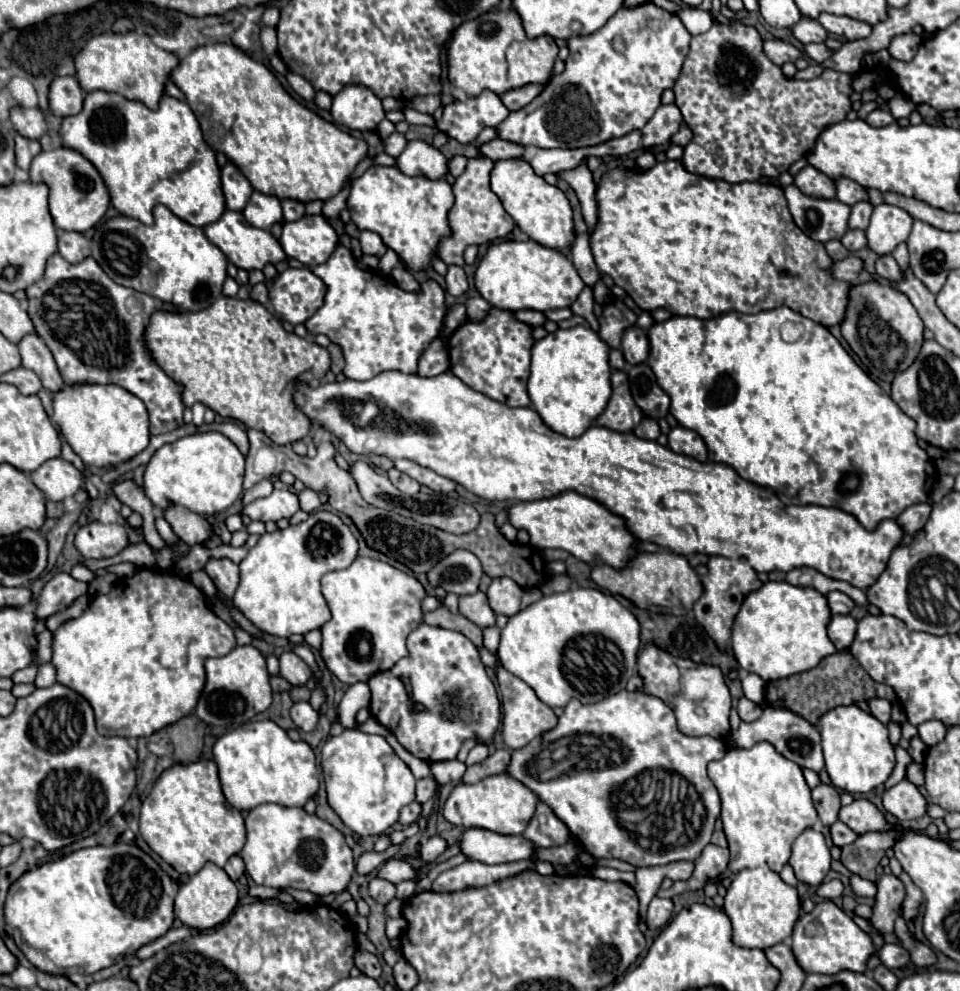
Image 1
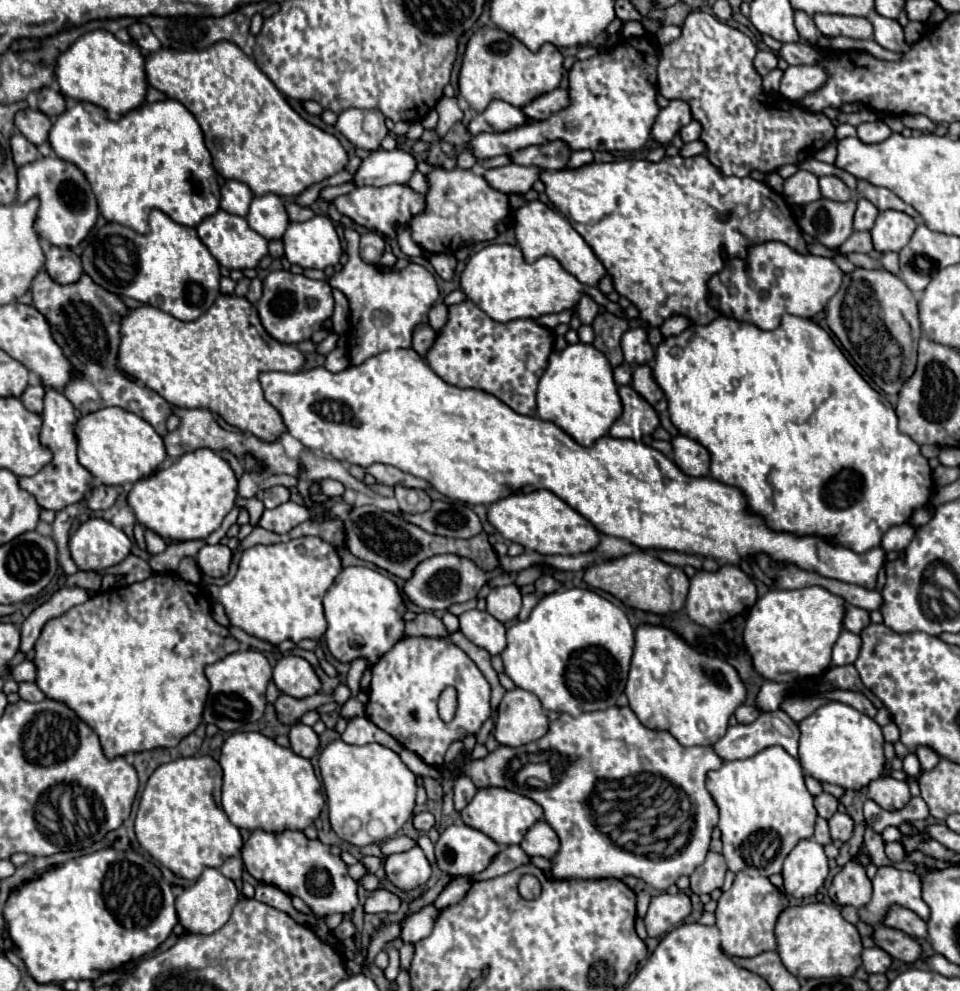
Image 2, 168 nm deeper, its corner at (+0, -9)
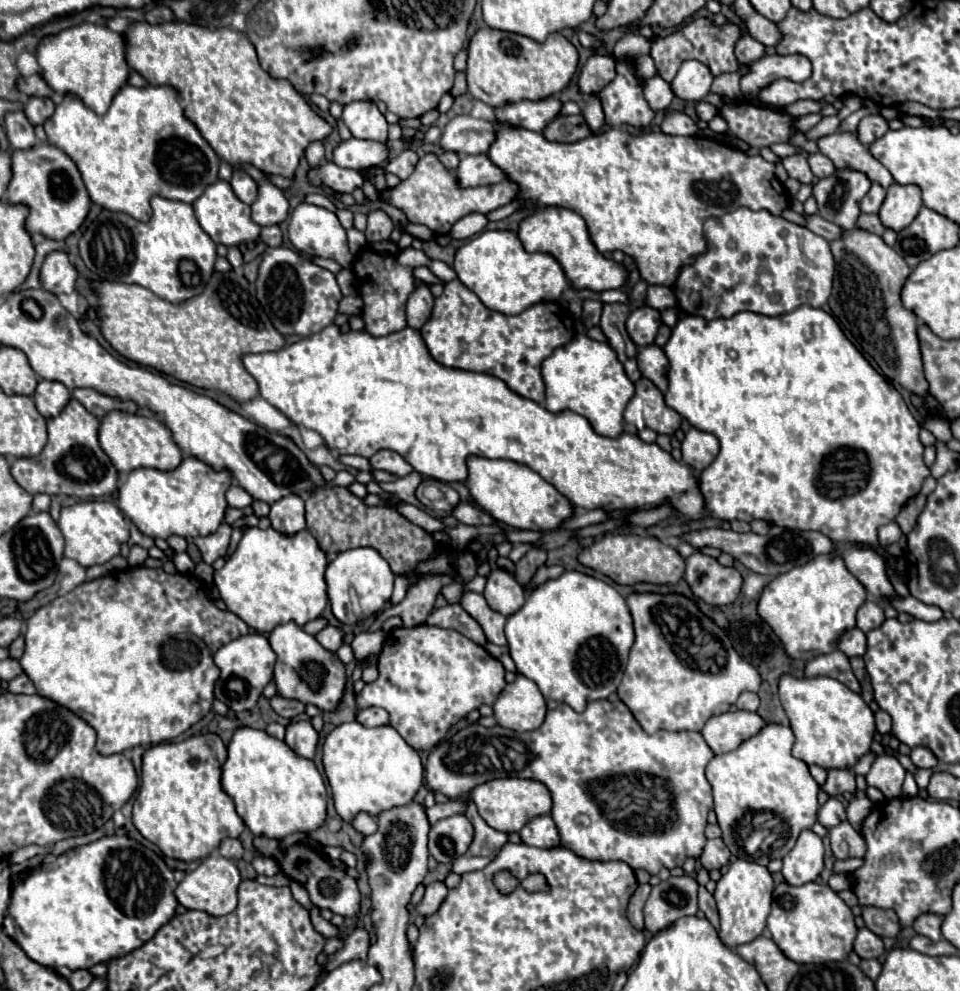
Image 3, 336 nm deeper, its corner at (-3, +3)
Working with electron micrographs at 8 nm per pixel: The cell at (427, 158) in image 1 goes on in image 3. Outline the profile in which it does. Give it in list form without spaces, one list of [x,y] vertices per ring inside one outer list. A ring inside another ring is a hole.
[[[351,137],[349,141],[343,141],[335,151],[333,151],[333,161],[339,167],[363,171],[367,167],[377,167],[389,161],[389,147],[387,143],[381,141],[363,141]]]

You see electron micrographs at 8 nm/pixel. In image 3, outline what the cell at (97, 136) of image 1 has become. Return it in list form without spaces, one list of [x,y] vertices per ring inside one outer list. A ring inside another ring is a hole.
[[[125,85],[113,99],[111,107],[105,115],[97,115],[85,107],[85,103],[77,95],[65,95],[57,105],[51,119],[45,121],[45,133],[49,143],[65,151],[79,167],[83,181],[87,185],[89,197],[93,203],[101,205],[109,211],[121,211],[131,215],[137,221],[147,221],[151,217],[151,197],[159,195],[165,199],[175,199],[183,203],[197,201],[203,191],[217,183],[219,157],[203,139],[201,131],[193,121],[187,119],[185,109],[179,99],[179,91],[175,87],[133,87]]]

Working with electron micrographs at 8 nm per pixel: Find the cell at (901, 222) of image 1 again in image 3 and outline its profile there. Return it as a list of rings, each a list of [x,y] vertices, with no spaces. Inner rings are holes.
[[[891,185],[887,189],[887,197],[881,205],[879,217],[883,227],[901,231],[913,223],[917,213],[921,211],[921,193],[913,185]]]

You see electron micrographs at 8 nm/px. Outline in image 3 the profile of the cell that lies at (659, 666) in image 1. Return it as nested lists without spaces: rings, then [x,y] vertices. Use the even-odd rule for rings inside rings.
[[[633,593],[627,597],[627,605],[635,623],[635,643],[617,693],[647,733],[655,733],[659,729],[701,731],[711,717],[727,713],[743,691],[759,691],[761,677],[757,669],[737,655],[725,631],[707,619],[693,601],[681,595]]]

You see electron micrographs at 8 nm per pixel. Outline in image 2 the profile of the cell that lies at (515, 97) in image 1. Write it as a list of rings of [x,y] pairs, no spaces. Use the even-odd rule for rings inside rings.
[[[554,89],[546,95],[540,95],[536,97],[532,103],[528,103],[526,107],[522,107],[522,111],[536,119],[536,121],[542,121],[542,119],[548,119],[550,115],[566,109],[570,105],[570,95],[568,95],[568,89]]]

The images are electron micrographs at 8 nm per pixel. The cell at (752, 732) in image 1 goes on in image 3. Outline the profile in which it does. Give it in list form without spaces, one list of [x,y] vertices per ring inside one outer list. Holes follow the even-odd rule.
[[[735,711],[709,719],[701,735],[705,737],[707,745],[719,755],[735,751],[743,741],[757,735],[763,727],[765,721],[761,715],[749,711]]]

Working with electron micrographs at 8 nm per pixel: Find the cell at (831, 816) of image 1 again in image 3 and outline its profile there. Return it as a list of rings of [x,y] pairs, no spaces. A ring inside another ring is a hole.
[[[829,769],[827,771],[827,781],[825,785],[821,787],[829,797],[835,797],[839,793],[853,793],[855,791],[855,775],[847,769]]]

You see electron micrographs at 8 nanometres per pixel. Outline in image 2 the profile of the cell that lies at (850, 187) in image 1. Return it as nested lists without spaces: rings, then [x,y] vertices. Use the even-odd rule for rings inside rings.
[[[818,177],[818,185],[820,185],[820,193],[822,197],[826,199],[832,199],[832,201],[848,201],[852,199],[852,191],[844,185],[842,179],[838,177]]]

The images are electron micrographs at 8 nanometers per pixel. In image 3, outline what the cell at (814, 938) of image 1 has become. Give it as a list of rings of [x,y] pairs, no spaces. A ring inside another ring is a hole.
[[[787,883],[777,885],[773,891],[773,907],[767,919],[767,929],[777,947],[781,947],[781,951],[795,963],[845,961],[853,951],[857,937],[857,925],[851,909],[829,885],[819,883],[805,883],[801,887]]]

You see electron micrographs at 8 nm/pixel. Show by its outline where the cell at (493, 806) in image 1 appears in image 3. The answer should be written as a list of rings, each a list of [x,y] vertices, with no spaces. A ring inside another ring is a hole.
[[[509,777],[509,779],[493,779],[487,783],[477,785],[471,791],[471,799],[475,801],[479,815],[483,817],[483,821],[497,829],[497,831],[505,831],[505,833],[513,833],[513,831],[521,831],[521,827],[539,815],[547,815],[551,811],[551,795],[549,789],[539,783],[539,781],[531,781],[531,779],[517,779],[517,777]]]

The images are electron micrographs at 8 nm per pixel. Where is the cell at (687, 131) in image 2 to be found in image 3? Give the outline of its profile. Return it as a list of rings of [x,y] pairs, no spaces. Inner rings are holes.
[[[701,101],[701,103],[697,103],[695,111],[697,111],[697,117],[699,117],[701,121],[711,121],[711,119],[717,115],[717,109],[715,109],[715,105],[711,105],[711,103],[707,103],[707,101]]]

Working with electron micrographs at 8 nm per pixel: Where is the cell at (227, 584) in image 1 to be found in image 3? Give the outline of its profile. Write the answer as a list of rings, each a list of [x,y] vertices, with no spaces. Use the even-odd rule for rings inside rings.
[[[221,523],[221,527],[215,533],[205,535],[205,537],[197,537],[195,539],[195,545],[201,551],[203,561],[211,565],[219,557],[225,557],[227,547],[229,547],[229,541],[231,541],[231,527],[225,525],[225,523]]]

